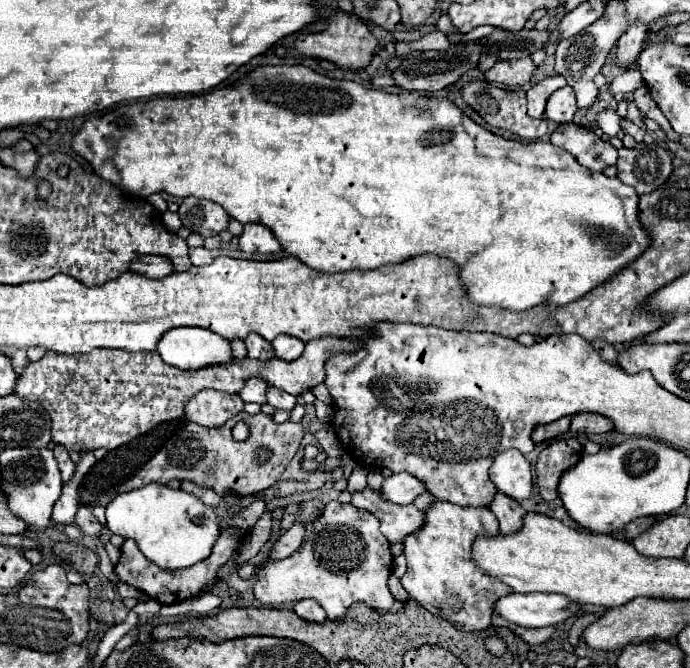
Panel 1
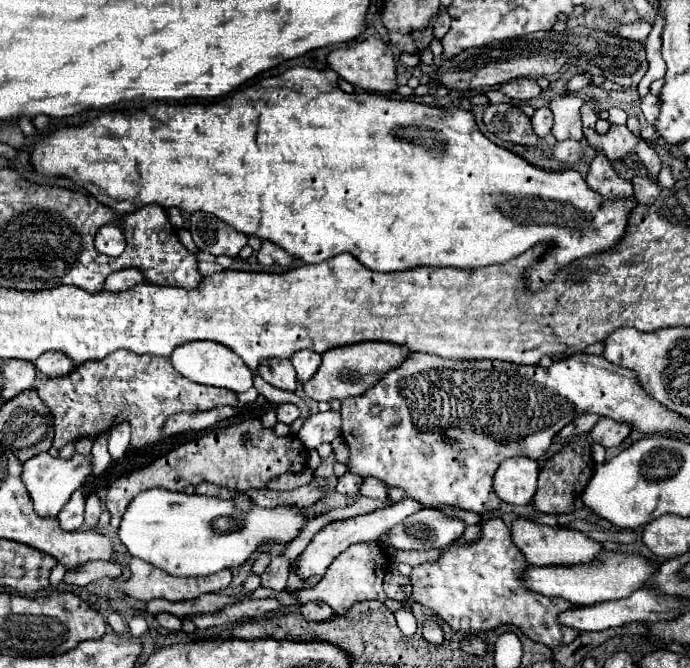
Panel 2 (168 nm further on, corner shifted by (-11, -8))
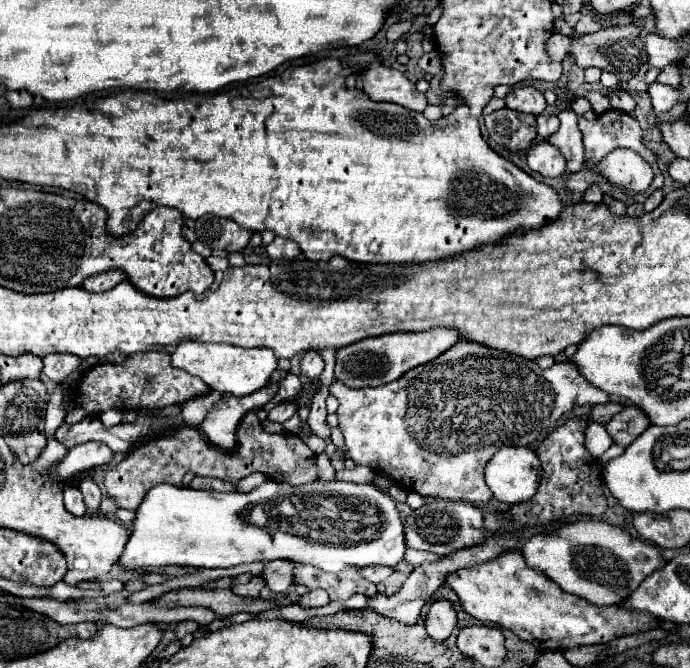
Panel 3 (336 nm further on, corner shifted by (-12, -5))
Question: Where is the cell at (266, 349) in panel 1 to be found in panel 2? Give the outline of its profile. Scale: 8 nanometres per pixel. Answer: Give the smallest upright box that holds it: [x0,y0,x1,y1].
[261,360,297,392]

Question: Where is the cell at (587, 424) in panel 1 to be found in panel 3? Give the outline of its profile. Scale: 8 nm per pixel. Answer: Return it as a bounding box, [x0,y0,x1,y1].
[606,407,650,447]

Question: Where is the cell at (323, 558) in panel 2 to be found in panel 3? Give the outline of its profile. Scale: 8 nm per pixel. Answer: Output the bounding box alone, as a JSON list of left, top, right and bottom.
[262,559,298,593]

